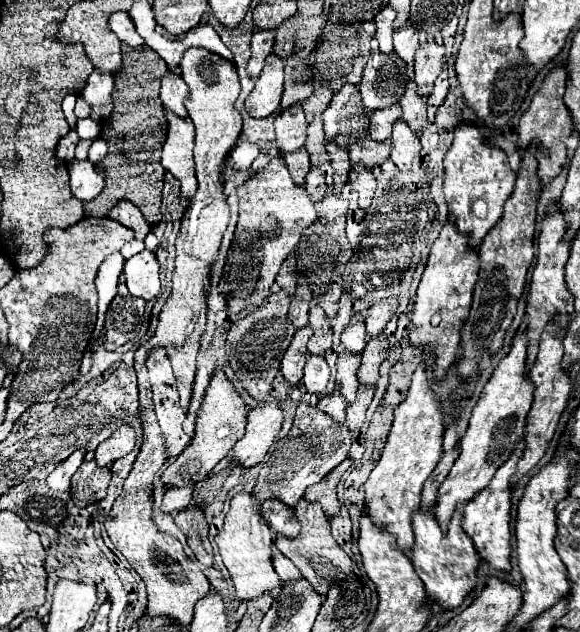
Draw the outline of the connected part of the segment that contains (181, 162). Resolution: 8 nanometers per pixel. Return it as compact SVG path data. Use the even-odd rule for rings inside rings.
M166 110L168 136L162 146L162 166L174 174L180 182L180 198L190 200L196 194L196 176L194 176L194 128L192 120L180 118L174 112Z

